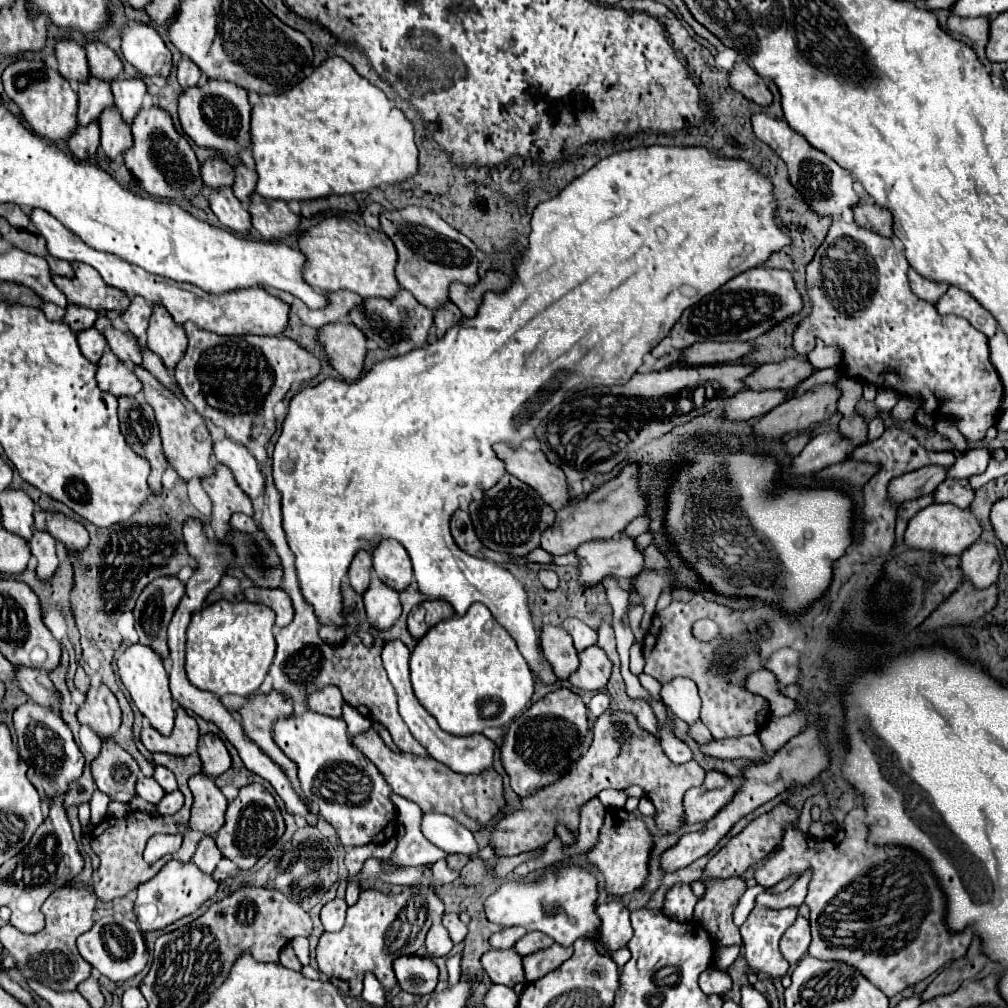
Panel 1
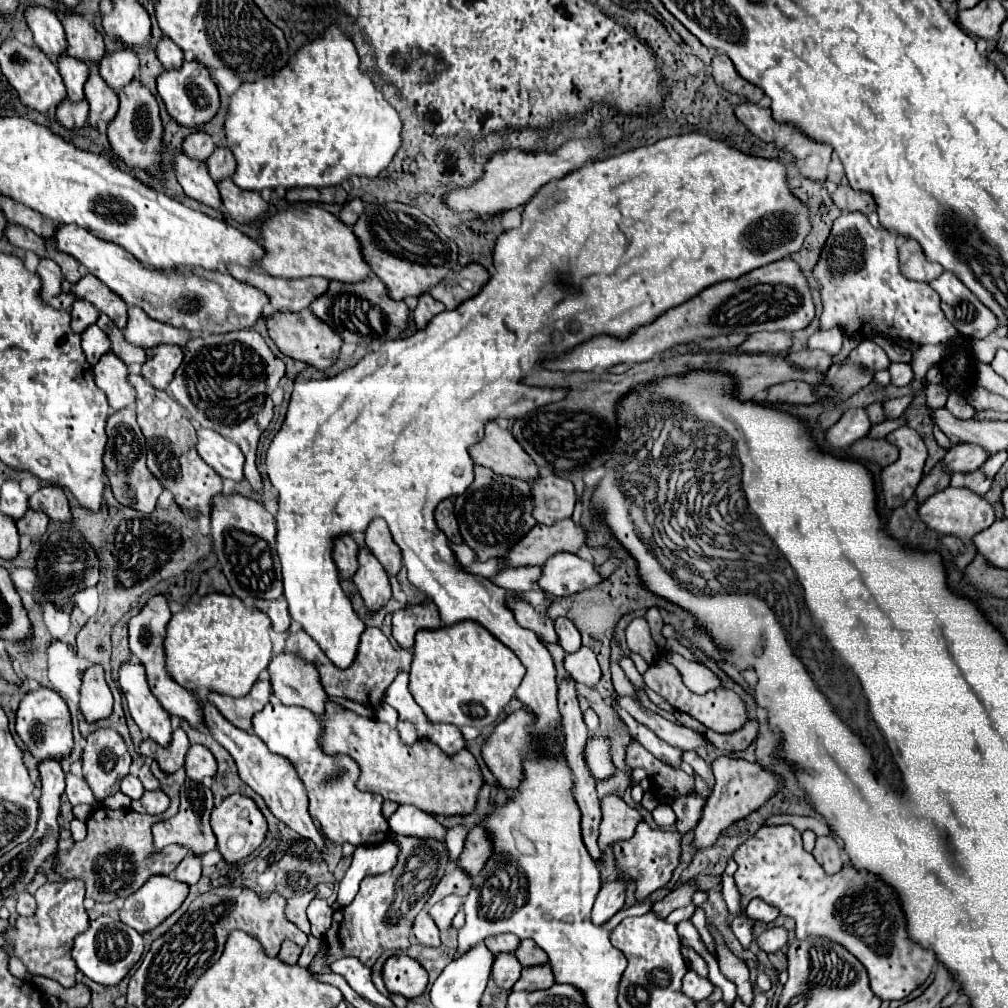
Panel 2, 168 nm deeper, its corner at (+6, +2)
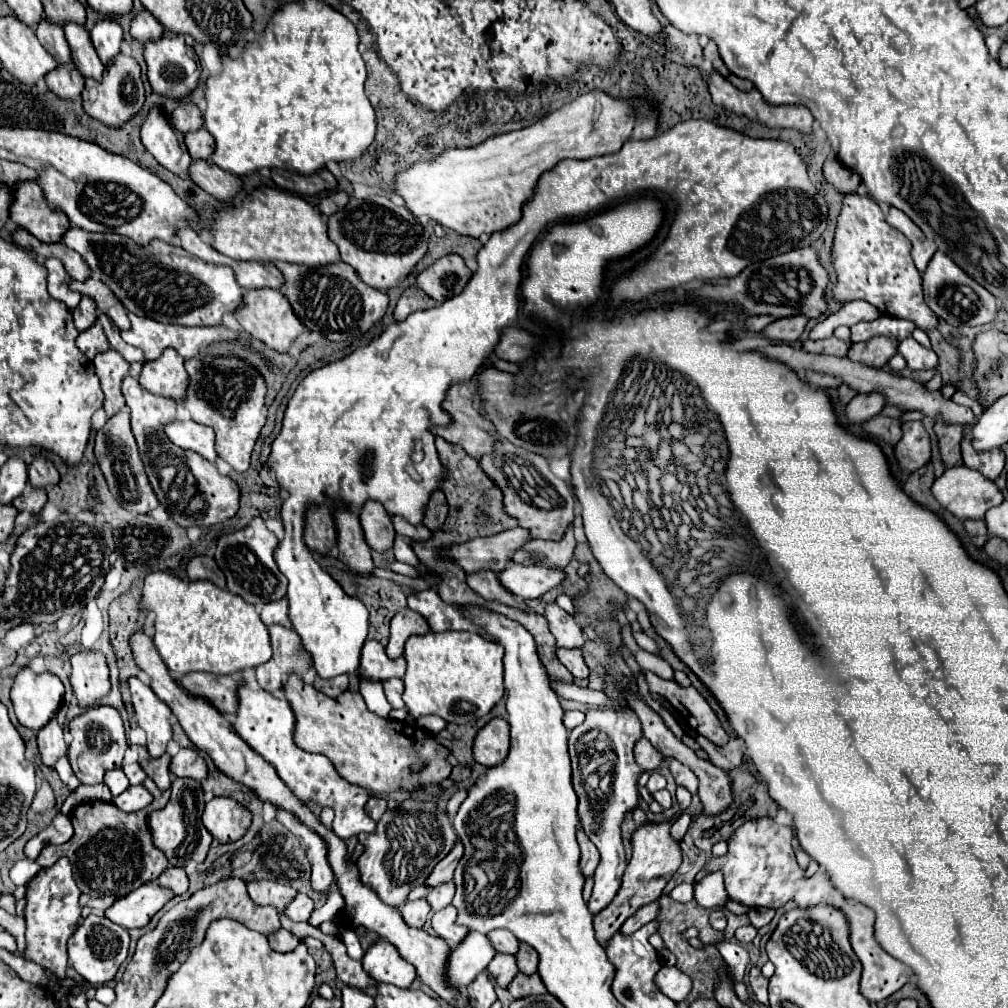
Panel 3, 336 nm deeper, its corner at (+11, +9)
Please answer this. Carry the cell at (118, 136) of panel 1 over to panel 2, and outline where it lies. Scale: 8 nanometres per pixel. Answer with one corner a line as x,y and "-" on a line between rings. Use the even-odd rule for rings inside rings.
90,62
90,78
84,86
84,96
90,104
90,116
88,122
96,128
96,122
110,122
114,114
118,112
118,96
110,86
106,86
104,78
98,74
98,64

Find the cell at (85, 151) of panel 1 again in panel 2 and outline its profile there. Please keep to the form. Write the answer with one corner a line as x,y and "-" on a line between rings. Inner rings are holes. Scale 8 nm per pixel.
66,98
66,102
58,104
56,118
68,130
82,128
86,124
86,120
88,120
88,102
86,100
84,102
70,102

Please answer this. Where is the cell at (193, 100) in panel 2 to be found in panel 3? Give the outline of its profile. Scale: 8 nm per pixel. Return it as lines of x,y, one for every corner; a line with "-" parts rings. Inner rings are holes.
165,33
163,39
159,39
155,43
147,43
145,45
145,61
147,61
149,83
151,83
153,91
159,95
165,95
171,99
185,99
199,85
201,65
197,61
197,53
193,47
189,47
185,43
185,39
181,35

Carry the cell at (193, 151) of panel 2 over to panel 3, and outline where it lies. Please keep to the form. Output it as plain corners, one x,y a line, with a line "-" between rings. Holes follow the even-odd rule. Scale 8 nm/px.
187,103
187,105
177,107
171,113
171,123
177,131
185,135
191,131
199,131
203,127
203,117
201,117
201,111
193,103

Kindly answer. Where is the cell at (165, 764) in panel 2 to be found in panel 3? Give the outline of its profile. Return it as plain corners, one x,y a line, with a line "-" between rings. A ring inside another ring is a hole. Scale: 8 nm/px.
141,745
137,747
137,753
139,753
139,765
145,769
145,773
157,783
157,787
163,791
163,789
169,789
171,785
171,779
169,779
169,763
171,763
171,755
161,755
161,757
149,757
147,753
147,747

